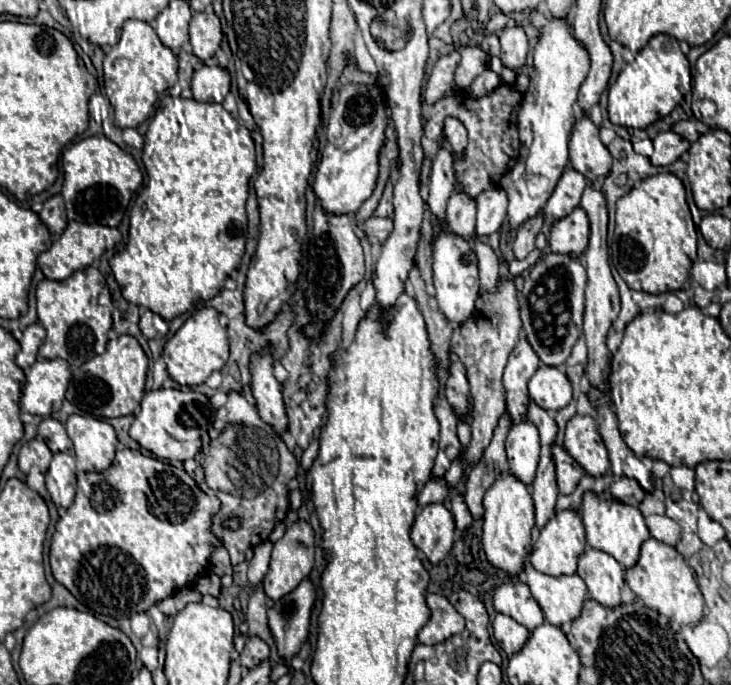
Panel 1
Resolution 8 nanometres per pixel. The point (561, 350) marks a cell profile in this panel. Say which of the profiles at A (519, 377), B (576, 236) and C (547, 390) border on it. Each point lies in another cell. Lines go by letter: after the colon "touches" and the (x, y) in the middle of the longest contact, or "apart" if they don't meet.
A: touches (532, 347)
B: touches (563, 253)
C: touches (550, 365)

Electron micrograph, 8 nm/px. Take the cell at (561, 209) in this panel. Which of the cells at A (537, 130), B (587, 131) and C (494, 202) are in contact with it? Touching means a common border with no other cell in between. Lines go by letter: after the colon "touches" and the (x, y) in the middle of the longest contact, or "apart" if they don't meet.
A: touches (555, 187)
B: touches (579, 171)
C: apart

